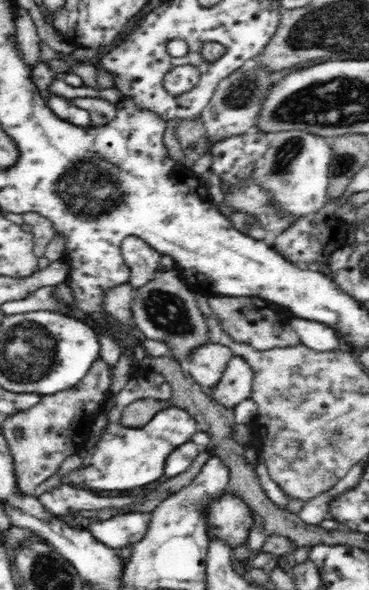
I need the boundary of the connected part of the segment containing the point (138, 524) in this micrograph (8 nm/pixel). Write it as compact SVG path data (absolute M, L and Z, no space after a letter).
M124 513L108 520L92 520L88 532L99 543L115 550L132 548L139 540L143 540L152 514L149 513Z

